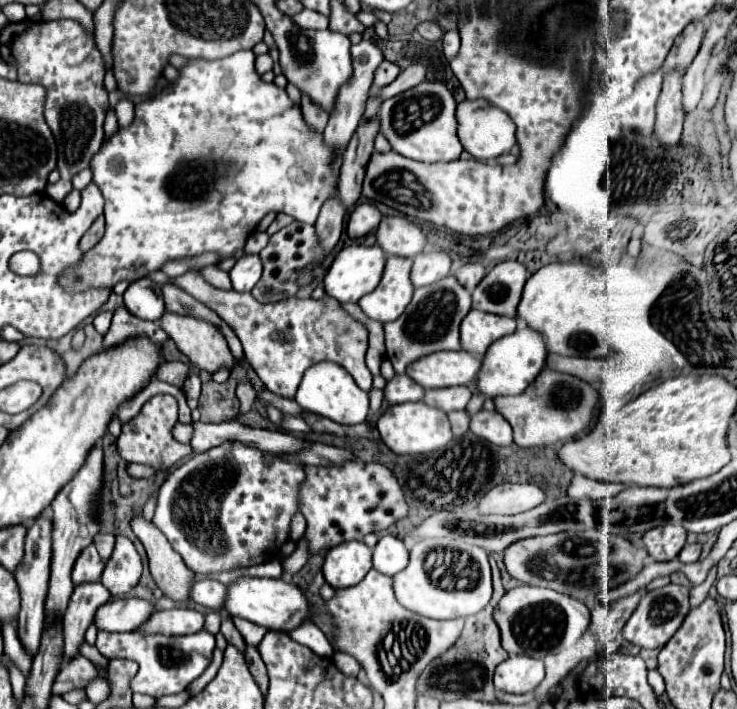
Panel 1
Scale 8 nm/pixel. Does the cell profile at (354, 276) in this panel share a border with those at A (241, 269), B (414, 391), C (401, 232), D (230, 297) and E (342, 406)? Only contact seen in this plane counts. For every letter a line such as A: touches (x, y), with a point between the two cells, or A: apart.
A: apart
B: apart
C: touches (382, 249)
D: touches (334, 299)
E: apart

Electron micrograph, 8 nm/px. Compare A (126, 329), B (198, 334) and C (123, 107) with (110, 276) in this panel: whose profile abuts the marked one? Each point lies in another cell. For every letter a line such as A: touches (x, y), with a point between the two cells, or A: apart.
A: apart
B: apart
C: touches (130, 122)

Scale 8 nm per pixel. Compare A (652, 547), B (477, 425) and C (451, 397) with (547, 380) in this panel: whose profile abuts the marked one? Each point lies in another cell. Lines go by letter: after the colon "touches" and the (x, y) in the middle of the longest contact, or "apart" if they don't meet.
A: apart
B: touches (508, 423)
C: apart

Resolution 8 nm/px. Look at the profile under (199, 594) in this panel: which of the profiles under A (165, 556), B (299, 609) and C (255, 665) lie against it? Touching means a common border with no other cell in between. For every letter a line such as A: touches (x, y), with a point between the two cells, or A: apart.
A: touches (189, 592)
B: touches (225, 597)
C: apart

